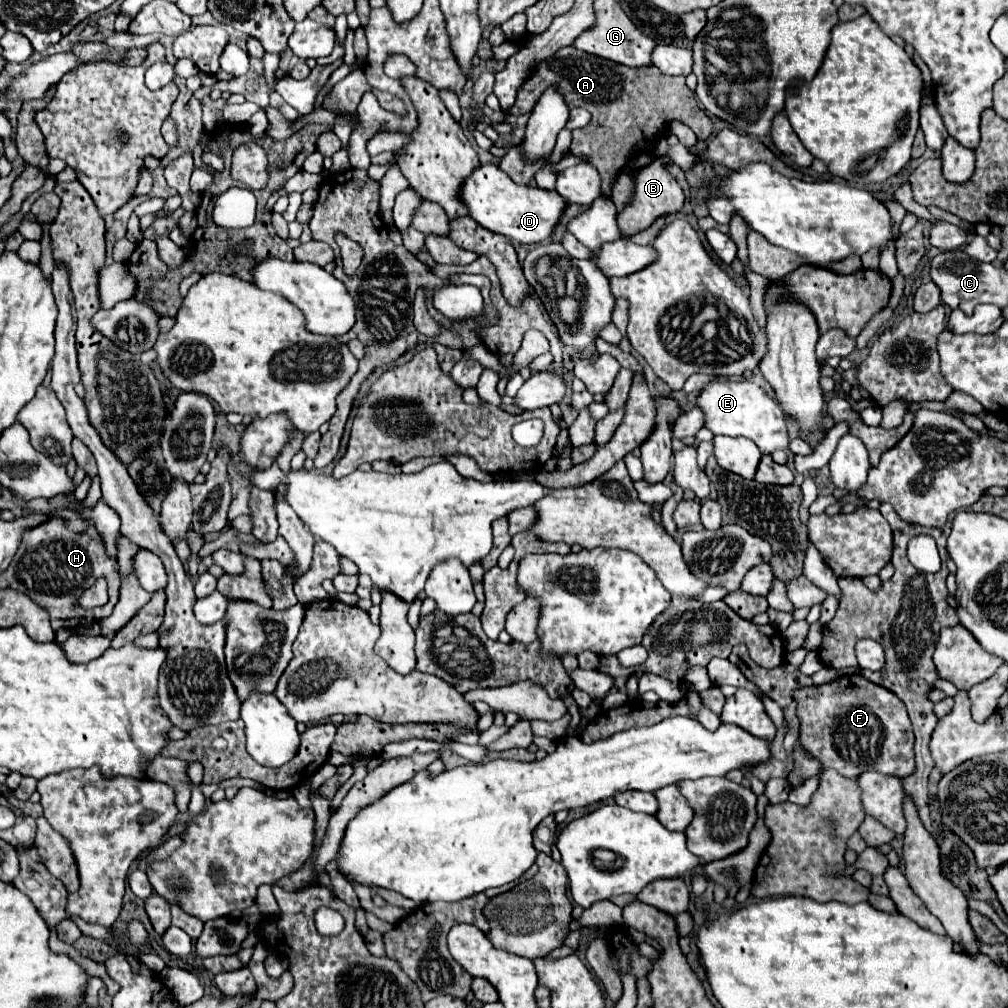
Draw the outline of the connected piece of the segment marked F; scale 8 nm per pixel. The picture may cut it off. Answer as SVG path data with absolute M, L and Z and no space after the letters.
M861 674L839 676L821 686L793 690L797 718L801 722L801 744L825 768L835 768L841 776L855 778L867 770L905 778L913 774L913 728L903 710L903 702L891 690L869 682Z

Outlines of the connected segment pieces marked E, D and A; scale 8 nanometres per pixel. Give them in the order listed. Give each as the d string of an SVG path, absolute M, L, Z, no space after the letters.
M751 380L707 382L697 396L697 408L701 408L701 412L705 414L705 428L713 434L751 438L763 454L785 450L789 446L783 408L761 386L755 386Z
M479 164L461 184L459 190L461 202L467 206L467 214L479 222L483 228L503 234L511 240L523 242L523 244L539 244L551 238L551 230L557 224L563 208L565 198L561 198L557 192L541 190L537 186L525 186L515 184L507 174L503 174L495 164Z
M573 46L557 50L557 54L535 66L531 76L519 88L517 100L511 106L509 114L521 116L525 112L531 112L539 96L549 86L559 86L559 94L565 98L565 104L569 108L579 106L591 112L593 120L589 122L589 126L581 132L573 132L571 152L587 156L589 162L597 168L603 180L605 196L611 194L613 176L627 164L629 156L637 152L647 152L655 136L665 132L671 120L681 120L691 126L699 140L707 140L713 132L709 116L705 114L705 110L699 108L697 98L687 88L683 76L661 74L655 66L629 68L611 60L601 60L591 54L583 54Z

